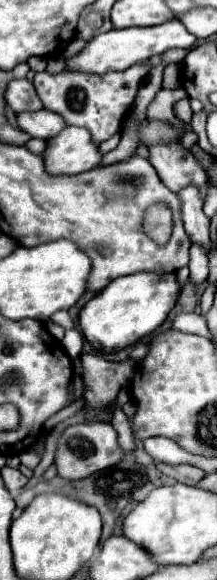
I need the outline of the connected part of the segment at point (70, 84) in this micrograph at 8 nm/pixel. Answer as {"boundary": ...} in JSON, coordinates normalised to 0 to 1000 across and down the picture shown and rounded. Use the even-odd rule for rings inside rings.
{"boundary":[[[673,105],[608,112],[599,119],[571,119],[571,122],[507,122],[479,129],[359,126],[323,119],[295,119],[286,126],[194,122],[157,129],[157,150],[212,188],[276,195],[313,216],[406,222],[433,243],[470,247],[507,240],[535,226],[553,226],[581,198],[608,188],[627,160],[682,126],[691,126],[691,116],[673,112]]]}

